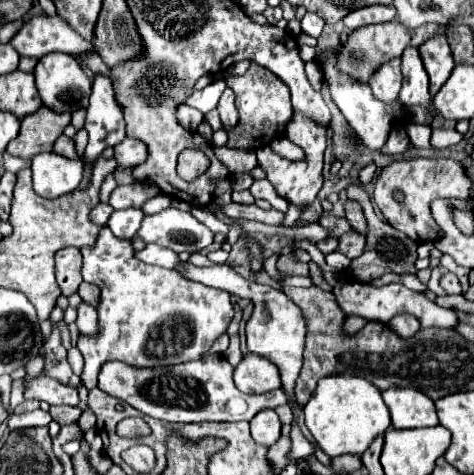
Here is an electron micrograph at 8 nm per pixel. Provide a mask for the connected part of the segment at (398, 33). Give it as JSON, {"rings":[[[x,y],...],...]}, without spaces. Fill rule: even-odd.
{"rings":[[[392,20],[392,22],[384,22],[384,24],[374,24],[374,26],[364,26],[364,28],[358,28],[350,34],[348,42],[342,46],[342,52],[338,56],[338,68],[362,82],[368,82],[370,74],[374,72],[374,68],[378,68],[380,64],[400,56],[404,52],[404,48],[408,46],[420,46],[422,42],[426,42],[428,38],[432,38],[434,34],[442,34],[444,32],[444,26],[438,26],[438,24],[426,24],[426,26],[420,26],[414,30],[414,36],[412,36],[412,30],[408,30],[406,26],[402,26],[400,22]]]}

